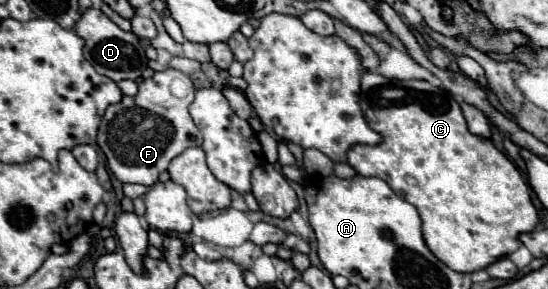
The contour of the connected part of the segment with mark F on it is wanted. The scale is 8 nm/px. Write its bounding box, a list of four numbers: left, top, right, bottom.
[96,69,202,185]

